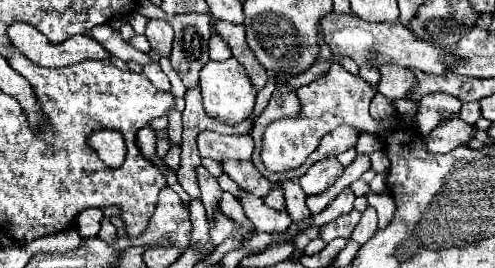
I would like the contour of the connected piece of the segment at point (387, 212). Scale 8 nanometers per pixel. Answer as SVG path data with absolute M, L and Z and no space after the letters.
M384 192L384 194L370 194L368 196L368 204L376 208L378 218L380 218L380 228L386 228L386 222L390 222L390 218L394 216L394 198Z

